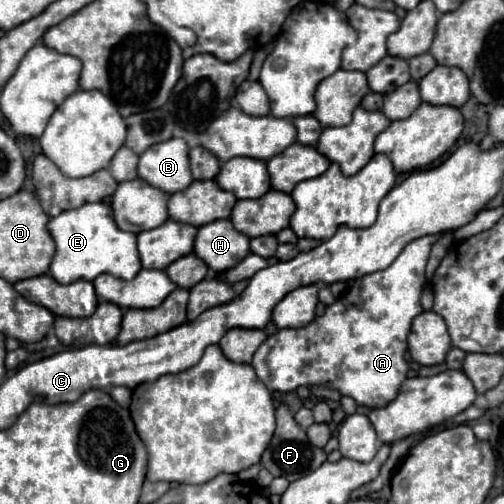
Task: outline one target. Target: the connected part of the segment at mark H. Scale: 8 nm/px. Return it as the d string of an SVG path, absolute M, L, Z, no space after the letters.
M215 220L197 230L193 252L215 272L225 272L249 254L249 238L237 232L231 220Z

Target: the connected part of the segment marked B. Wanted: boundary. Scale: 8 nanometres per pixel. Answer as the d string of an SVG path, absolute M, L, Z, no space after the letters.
M171 138L155 144L139 156L137 174L141 180L167 194L181 192L181 188L187 188L193 182L187 154L189 146L183 138Z

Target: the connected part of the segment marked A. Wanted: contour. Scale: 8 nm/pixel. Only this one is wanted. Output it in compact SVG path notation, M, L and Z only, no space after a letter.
M441 234L421 236L405 246L405 250L397 256L397 260L381 272L367 274L351 284L351 288L337 298L335 304L327 306L323 316L317 316L311 324L297 330L279 330L277 334L269 336L261 348L255 352L251 366L255 368L257 376L269 390L291 392L299 386L311 384L325 384L337 388L341 394L351 396L359 406L379 408L389 404L397 392L401 382L407 378L409 364L405 360L407 352L407 334L411 322L417 314L423 312L419 298L425 280L425 264L431 252L433 242L437 242Z

